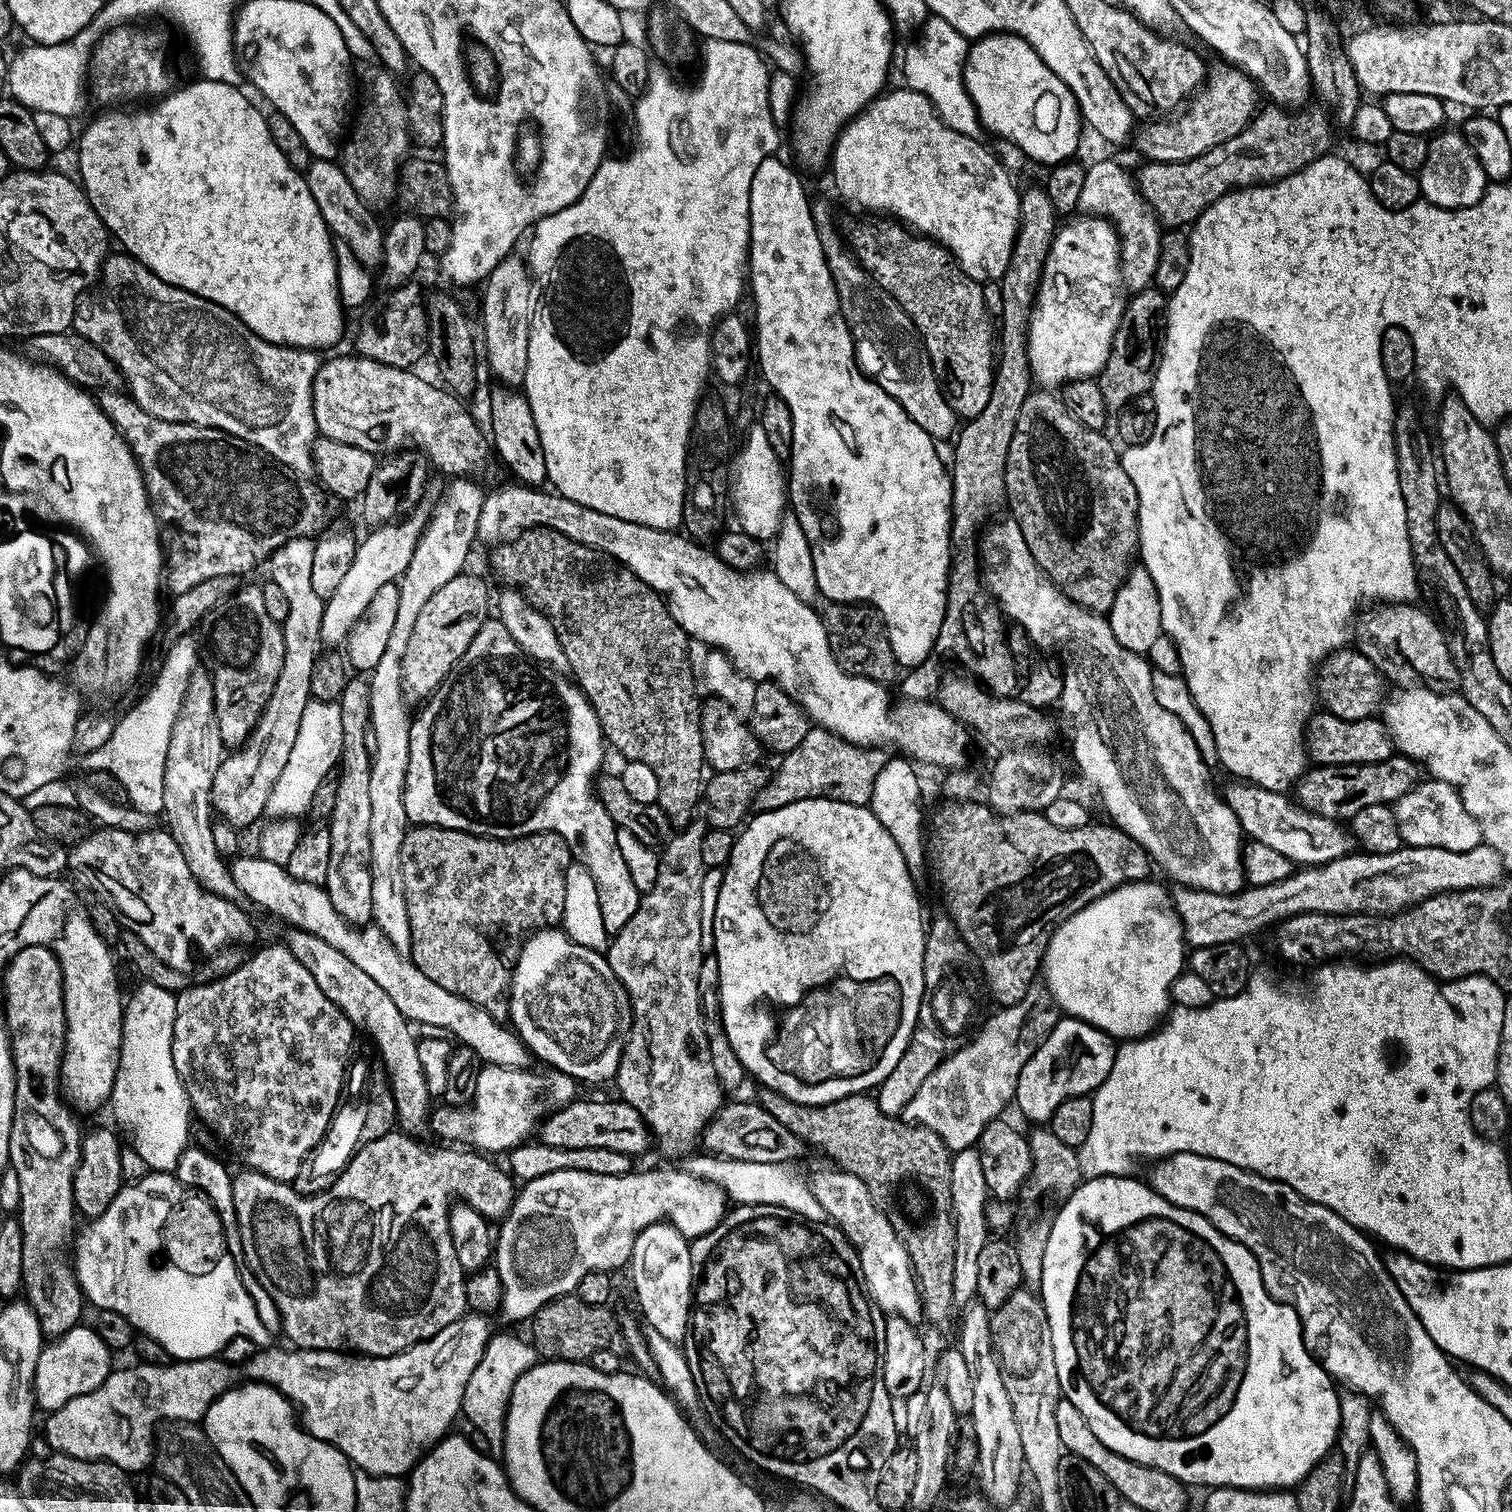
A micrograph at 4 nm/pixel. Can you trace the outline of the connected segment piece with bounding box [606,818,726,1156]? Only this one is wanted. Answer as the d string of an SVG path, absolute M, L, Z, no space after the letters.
M693 819L692 823L686 827L679 829L673 835L672 839L664 845L659 853L660 865L658 866L658 878L654 882L654 886L650 886L648 892L643 893L640 898L638 910L634 910L634 918L630 918L630 922L626 922L626 926L621 932L615 933L611 937L610 943L606 949L606 955L610 966L614 970L617 981L628 992L628 998L632 1001L632 1029L628 1032L628 1039L623 1041L622 1051L620 1053L620 1065L614 1077L614 1085L618 1091L619 1099L626 1101L630 1106L634 1106L634 1110L638 1110L638 1114L648 1124L649 1133L658 1143L664 1147L664 1152L668 1156L676 1156L680 1152L680 1148L684 1148L687 1144L692 1144L701 1139L704 1135L704 1129L708 1127L716 1112L725 1103L726 1092L721 1088L718 1078L714 1074L714 1064L710 1062L710 1046L706 1038L706 1030L704 1029L704 1015L700 1009L700 991L698 990L698 970L702 970L702 962L706 953L702 950L702 884L704 873L706 871L702 862L702 840L706 831L706 824L703 819Z

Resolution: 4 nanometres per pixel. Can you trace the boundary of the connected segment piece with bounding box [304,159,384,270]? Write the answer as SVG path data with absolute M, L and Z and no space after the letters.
M313 159L305 169L304 177L333 237L342 241L365 268L377 269L384 258L383 227L378 224L375 216L370 214L369 205L358 198L357 191L350 185L343 167L337 161Z

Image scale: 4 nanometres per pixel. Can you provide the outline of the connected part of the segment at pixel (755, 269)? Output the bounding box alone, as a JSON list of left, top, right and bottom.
[746,158,952,670]

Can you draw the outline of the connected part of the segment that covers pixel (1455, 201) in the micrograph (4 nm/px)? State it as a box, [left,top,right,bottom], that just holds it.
[1418,131,1490,208]

